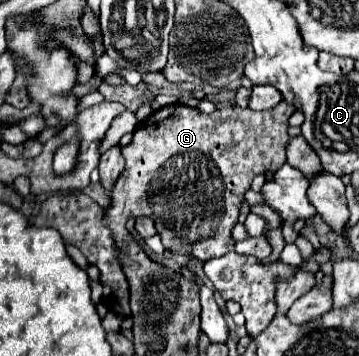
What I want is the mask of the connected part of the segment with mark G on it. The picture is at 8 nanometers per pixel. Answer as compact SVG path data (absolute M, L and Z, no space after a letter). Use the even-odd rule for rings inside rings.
M173 104L153 112L139 124L131 144L121 150L125 170L113 188L113 210L121 210L121 218L125 218L125 214L151 216L163 246L171 252L179 252L201 262L231 252L235 246L231 228L237 224L239 206L251 180L257 174L279 170L285 164L285 148L291 140L287 134L287 122L295 110L297 108L293 104L277 104L275 108L261 112L227 106L217 108L213 114L201 114L197 108ZM215 166L221 174L223 186L215 186Z

